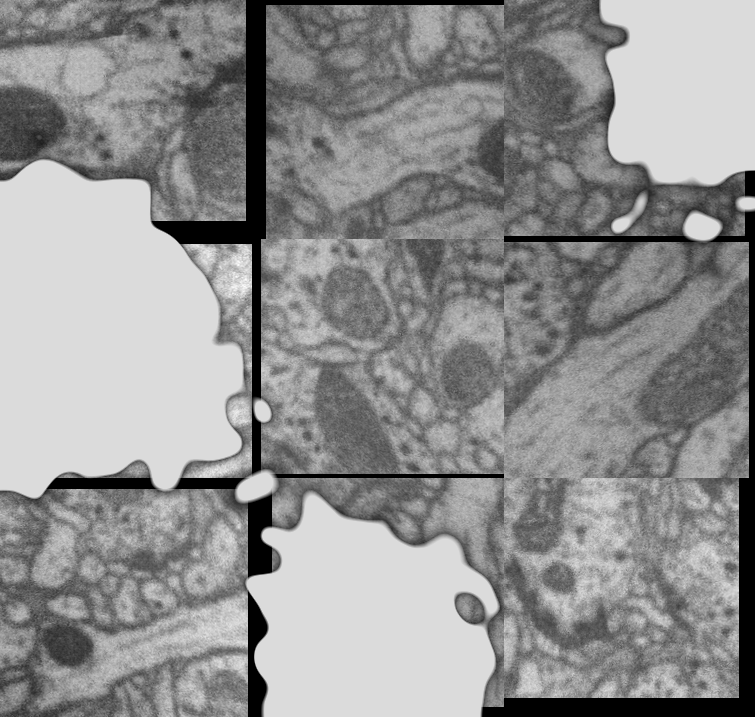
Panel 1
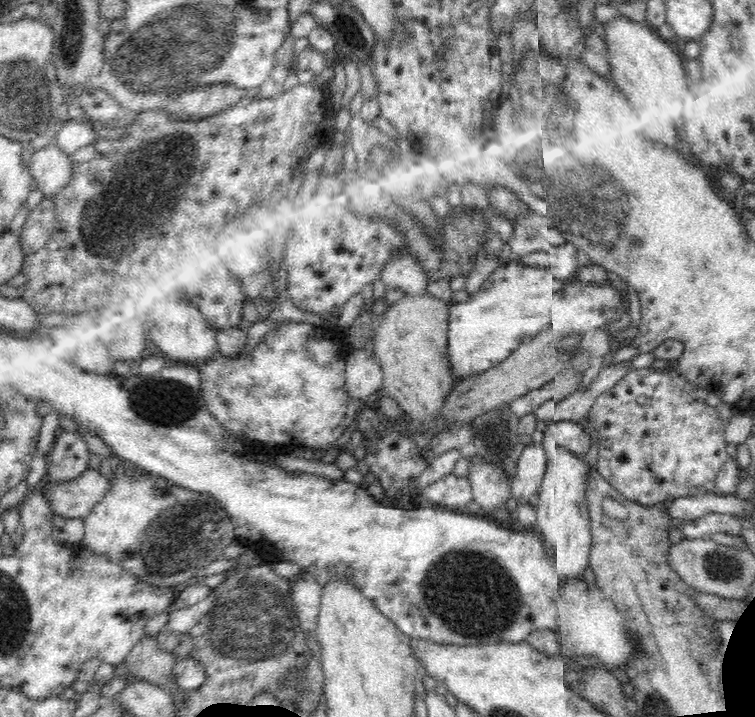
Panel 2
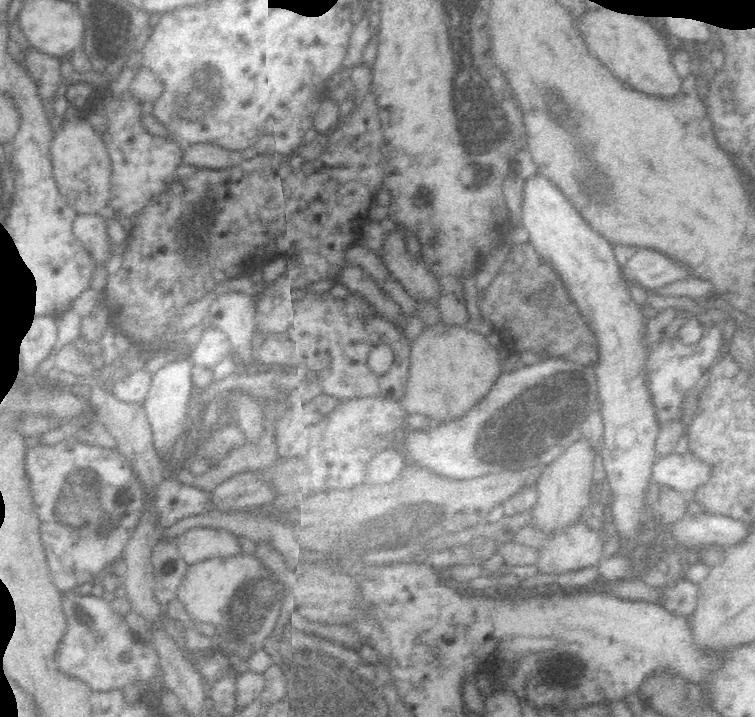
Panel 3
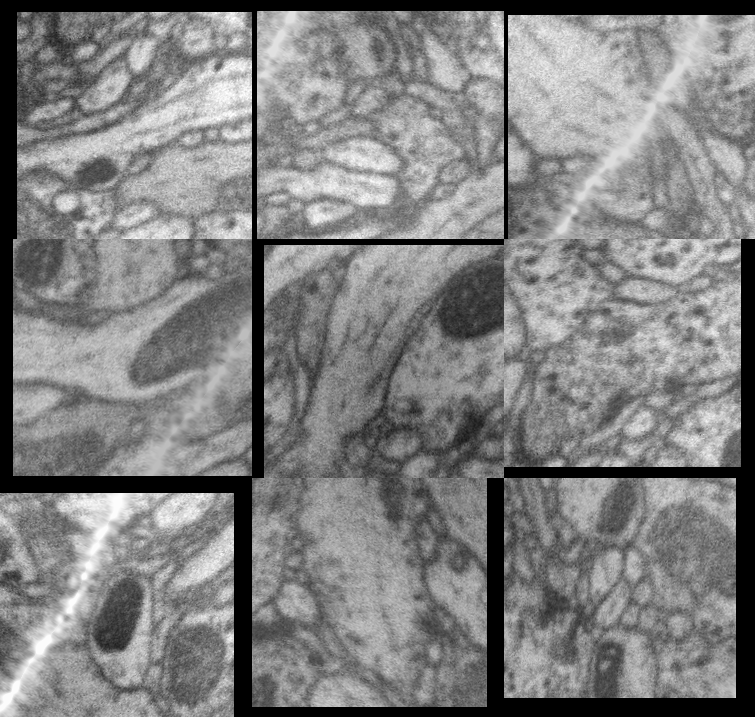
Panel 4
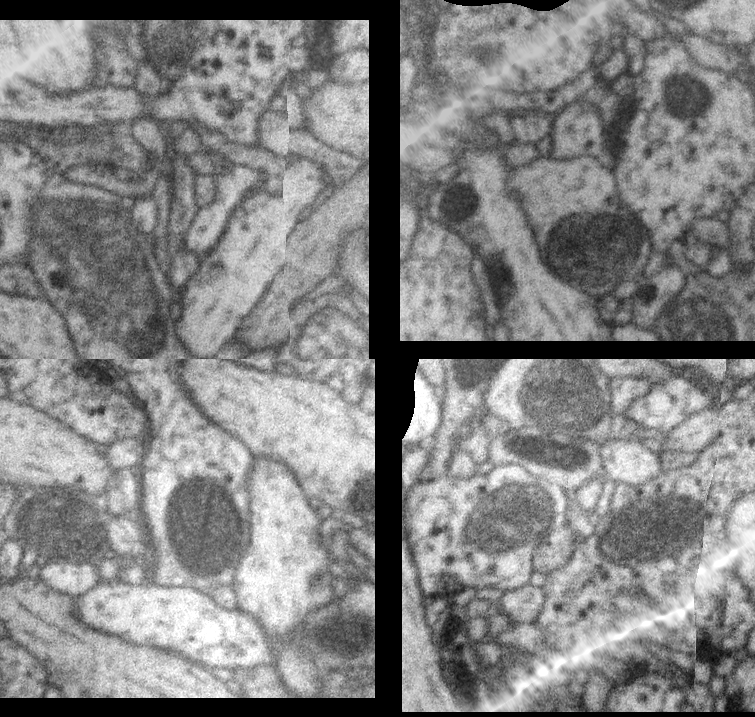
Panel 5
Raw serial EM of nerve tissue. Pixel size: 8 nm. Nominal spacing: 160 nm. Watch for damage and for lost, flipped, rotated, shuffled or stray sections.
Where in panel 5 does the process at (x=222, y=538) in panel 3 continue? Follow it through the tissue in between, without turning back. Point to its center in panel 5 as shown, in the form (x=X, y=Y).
(x=577, y=130)

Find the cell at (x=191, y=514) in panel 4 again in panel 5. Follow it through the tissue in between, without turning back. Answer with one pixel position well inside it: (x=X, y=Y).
(x=74, y=578)

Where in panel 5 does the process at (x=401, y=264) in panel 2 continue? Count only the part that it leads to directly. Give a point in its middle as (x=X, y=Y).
(x=277, y=131)

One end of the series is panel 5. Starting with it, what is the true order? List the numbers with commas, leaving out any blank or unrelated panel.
5, 2, 1, 3, 4

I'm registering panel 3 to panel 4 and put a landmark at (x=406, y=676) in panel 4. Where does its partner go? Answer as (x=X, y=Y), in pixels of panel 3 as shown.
(x=480, y=295)

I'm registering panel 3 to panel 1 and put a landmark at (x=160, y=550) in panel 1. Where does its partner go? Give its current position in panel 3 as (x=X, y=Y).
(x=138, y=344)

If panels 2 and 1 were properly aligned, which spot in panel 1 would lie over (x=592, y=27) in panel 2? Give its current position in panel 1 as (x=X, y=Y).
(x=679, y=257)

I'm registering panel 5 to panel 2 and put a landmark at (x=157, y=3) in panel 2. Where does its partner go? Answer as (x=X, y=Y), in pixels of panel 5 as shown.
(x=463, y=502)

